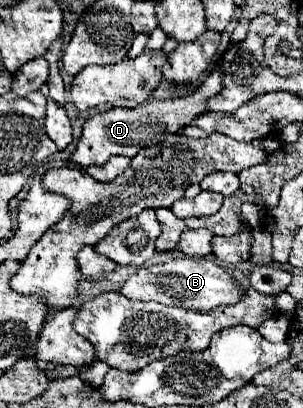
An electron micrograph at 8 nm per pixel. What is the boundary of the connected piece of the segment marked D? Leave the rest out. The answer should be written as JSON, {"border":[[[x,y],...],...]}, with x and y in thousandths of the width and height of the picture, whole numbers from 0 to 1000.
{"border":[[[703,172],[677,201],[630,230],[558,240],[558,245],[485,245],[452,265],[366,265],[353,275],[327,275],[281,294],[267,338],[254,348],[254,368],[234,377],[234,397],[274,412],[307,402],[340,402],[360,392],[366,377],[380,382],[426,382],[439,387],[465,363],[505,358],[531,348],[551,328],[578,328],[597,309],[630,304],[644,279],[677,275],[677,245],[696,240],[729,221],[729,172]]]}

